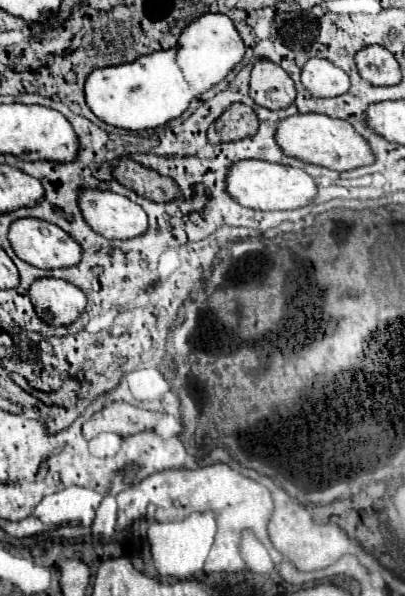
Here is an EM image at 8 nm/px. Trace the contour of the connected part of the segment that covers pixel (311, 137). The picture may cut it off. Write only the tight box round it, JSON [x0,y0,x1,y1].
[275,113,375,171]

